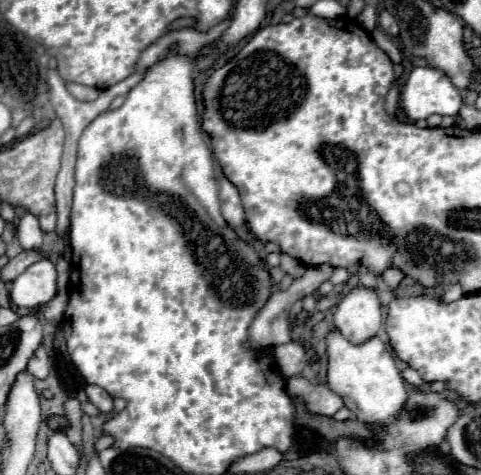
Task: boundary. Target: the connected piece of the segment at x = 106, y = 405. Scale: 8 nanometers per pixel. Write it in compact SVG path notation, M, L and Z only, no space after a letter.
M88 385L88 387L86 387L86 395L88 395L88 399L90 399L102 413L112 413L112 411L114 411L114 401L112 401L112 397L110 397L104 389L100 389L100 387L96 387L96 385Z

